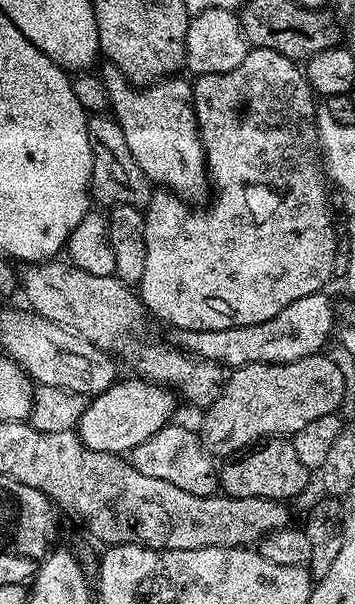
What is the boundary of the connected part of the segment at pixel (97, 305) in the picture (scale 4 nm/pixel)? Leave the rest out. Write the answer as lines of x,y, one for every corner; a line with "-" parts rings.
69,262
59,263
28,264
18,273
17,284
31,303
28,304
30,311
85,338
85,342
94,348
132,364
138,379
151,380
180,397
183,395
199,410
210,408
225,383
224,365
192,356
171,342
163,345
155,340
146,340
149,321
147,307
140,300
138,291
122,284
118,276
85,274
85,270
75,268

